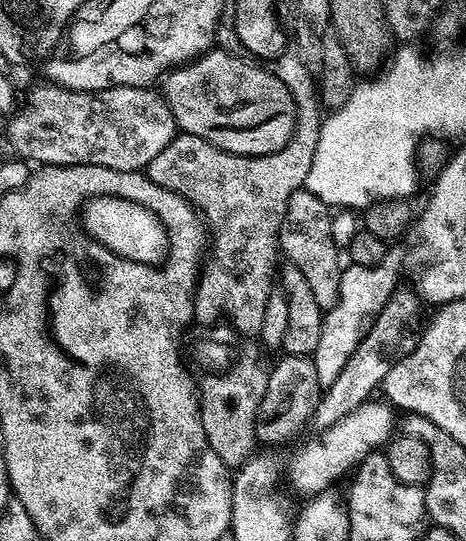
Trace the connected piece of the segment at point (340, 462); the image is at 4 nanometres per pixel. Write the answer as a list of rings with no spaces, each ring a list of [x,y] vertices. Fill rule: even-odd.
[[[369,399],[361,407],[349,411],[345,419],[322,430],[319,438],[309,442],[296,455],[291,463],[291,477],[301,492],[306,495],[328,492],[338,477],[346,478],[371,452],[382,450],[392,440],[396,432],[396,410],[386,400],[375,400]]]

